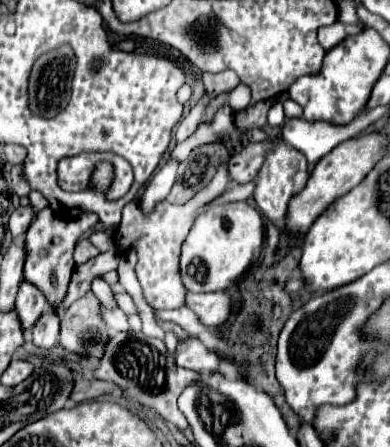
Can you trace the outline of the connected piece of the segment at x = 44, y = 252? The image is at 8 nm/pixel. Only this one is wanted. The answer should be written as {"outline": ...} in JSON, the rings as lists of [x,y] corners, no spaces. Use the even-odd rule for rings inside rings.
{"outline":[[[82,213],[74,219],[68,219],[70,223],[58,223],[58,221],[40,221],[34,219],[28,233],[26,233],[26,263],[24,263],[24,279],[38,287],[50,309],[58,311],[58,307],[64,303],[70,277],[72,277],[72,251],[78,241],[78,235],[84,235],[90,227],[98,223],[96,213]],[[72,223],[74,223],[74,239],[72,239]]]}

